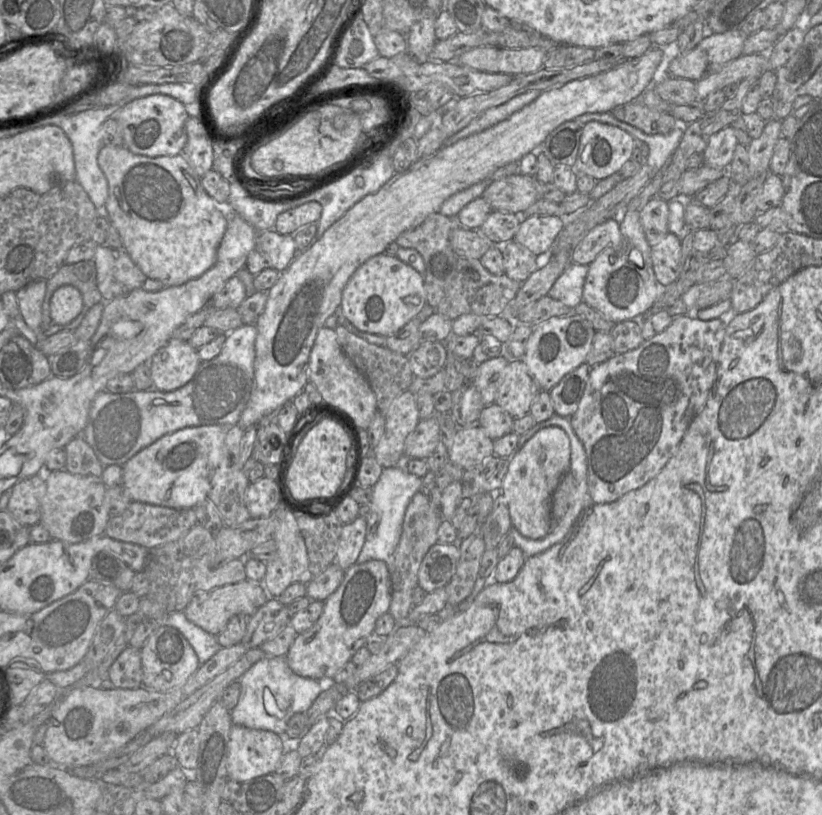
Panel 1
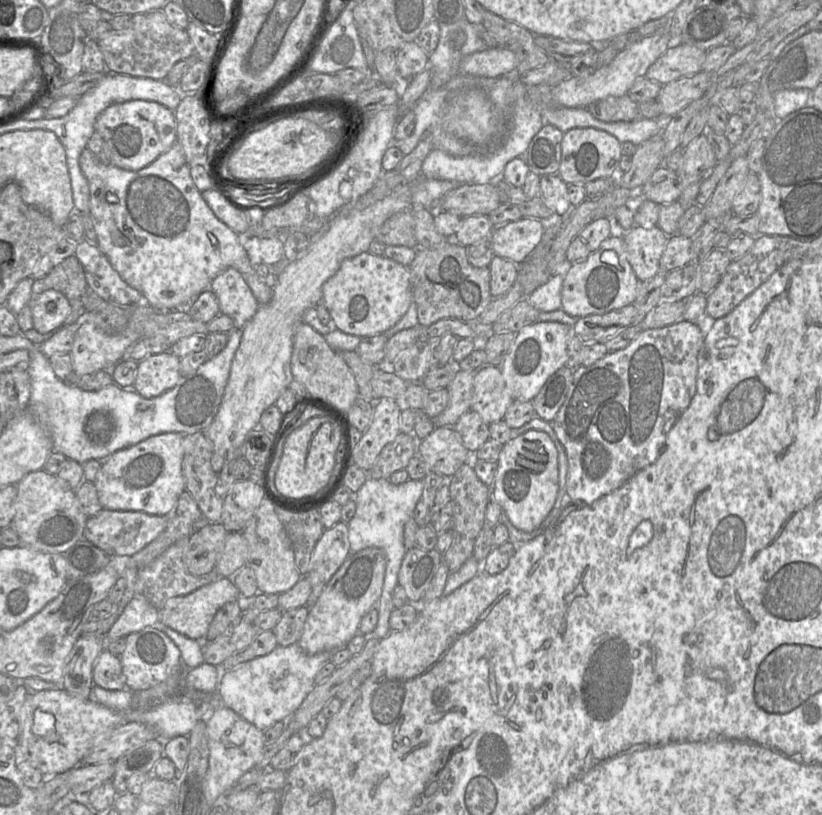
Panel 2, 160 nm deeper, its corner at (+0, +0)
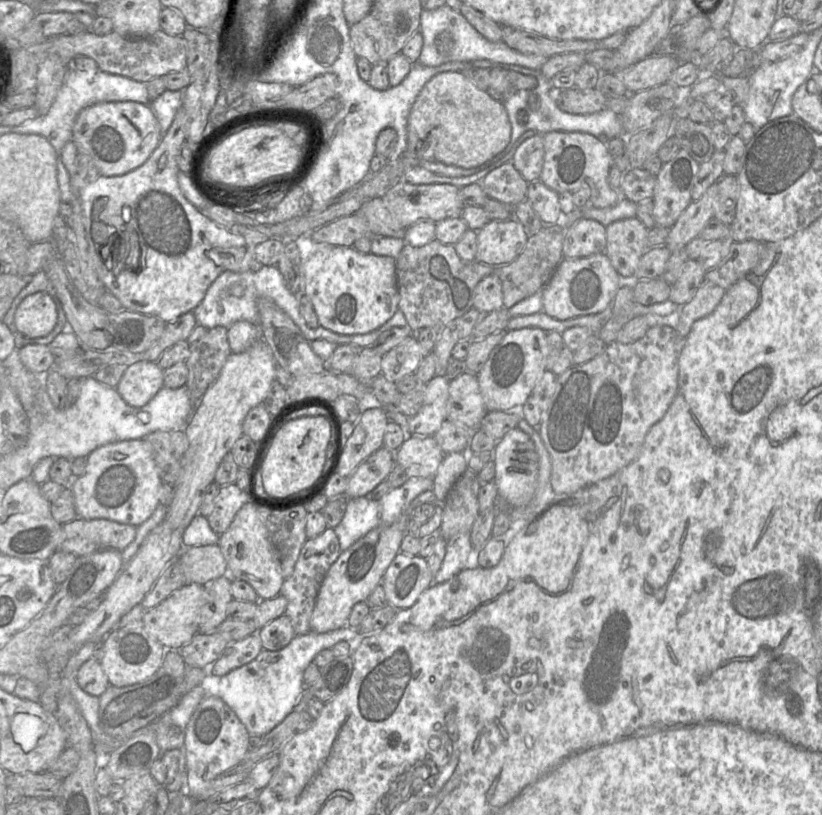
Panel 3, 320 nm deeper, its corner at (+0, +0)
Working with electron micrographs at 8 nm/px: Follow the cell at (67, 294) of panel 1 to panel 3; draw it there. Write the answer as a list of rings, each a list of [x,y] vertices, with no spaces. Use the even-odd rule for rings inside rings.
[[[46,292],[27,296],[17,307],[14,324],[25,338],[41,338],[57,325],[58,311],[53,298]]]

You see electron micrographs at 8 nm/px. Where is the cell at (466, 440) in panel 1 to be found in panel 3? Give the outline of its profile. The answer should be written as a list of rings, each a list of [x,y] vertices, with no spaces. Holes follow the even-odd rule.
[[[407,435],[402,445],[395,451],[395,463],[404,468],[408,477],[430,477],[436,474],[445,454],[433,436]]]

